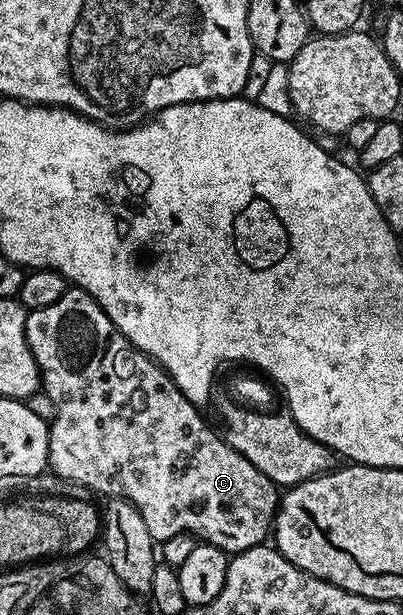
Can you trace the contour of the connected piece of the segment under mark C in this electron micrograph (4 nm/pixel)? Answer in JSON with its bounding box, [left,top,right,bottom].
[26,287,280,555]

